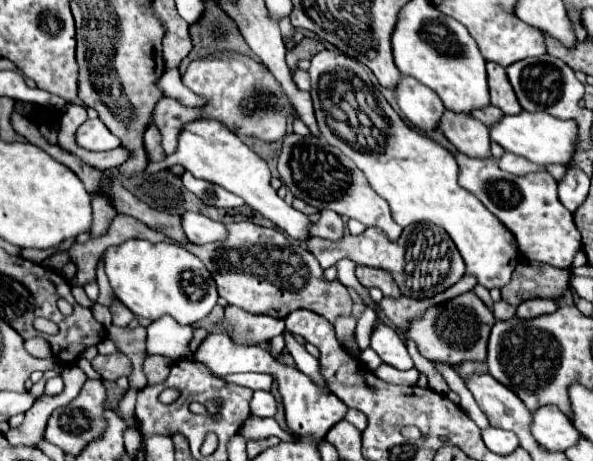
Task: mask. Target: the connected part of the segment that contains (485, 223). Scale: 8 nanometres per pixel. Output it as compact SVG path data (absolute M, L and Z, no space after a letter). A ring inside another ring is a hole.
M324 49L310 60L308 74L312 80L310 94L314 100L316 120L318 120L322 138L328 144L338 146L348 158L354 160L354 164L364 172L370 186L390 204L394 220L400 226L408 226L414 222L432 222L436 226L442 226L448 232L448 236L454 240L454 244L458 246L458 250L466 262L466 274L474 274L478 278L478 284L482 284L486 288L502 288L504 284L508 284L510 276L520 260L520 254L512 248L514 236L510 230L506 230L506 226L502 226L502 222L498 222L498 218L494 218L494 214L490 214L490 210L486 210L482 206L482 202L474 194L470 194L458 186L458 164L456 164L454 156L444 146L440 146L438 142L428 138L424 132L416 132L410 126L406 126L404 120L374 88L369 79L368 69L358 60L346 56L337 49ZM338 66L352 71L353 74L368 83L365 85L371 86L370 90L374 93L384 116L390 118L386 146L382 146L382 150L378 150L378 154L358 154L358 148L354 148L334 133L330 133L330 130L326 130L326 114L320 108L320 100L318 100L318 78L322 74L335 71Z

